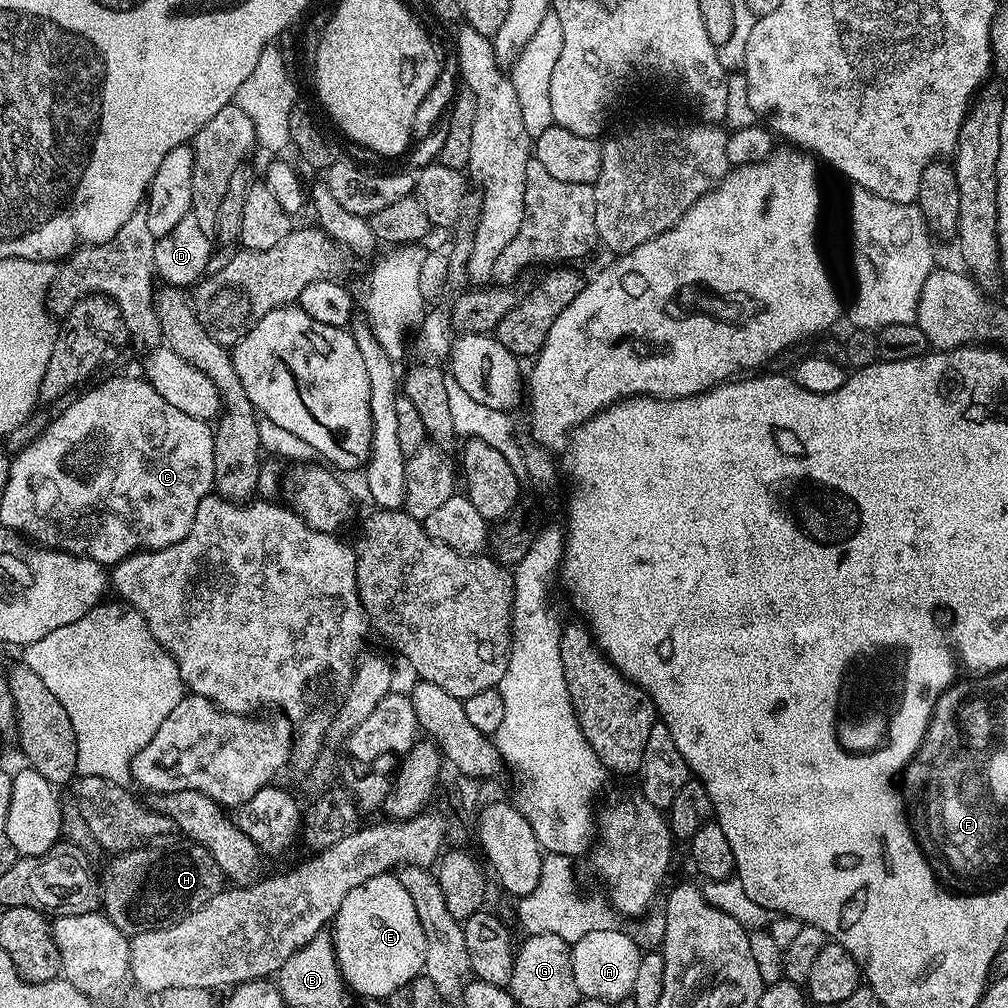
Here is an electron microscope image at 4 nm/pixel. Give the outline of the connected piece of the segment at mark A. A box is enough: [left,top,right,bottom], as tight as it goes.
[571,926,642,1002]

